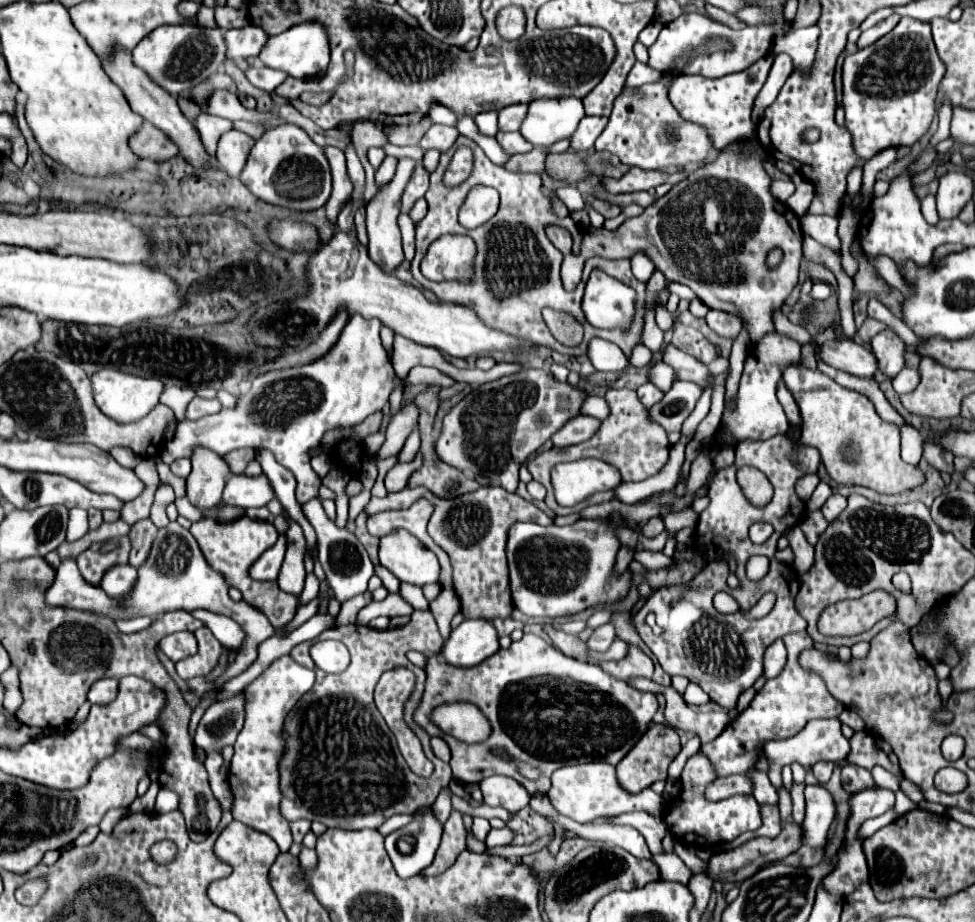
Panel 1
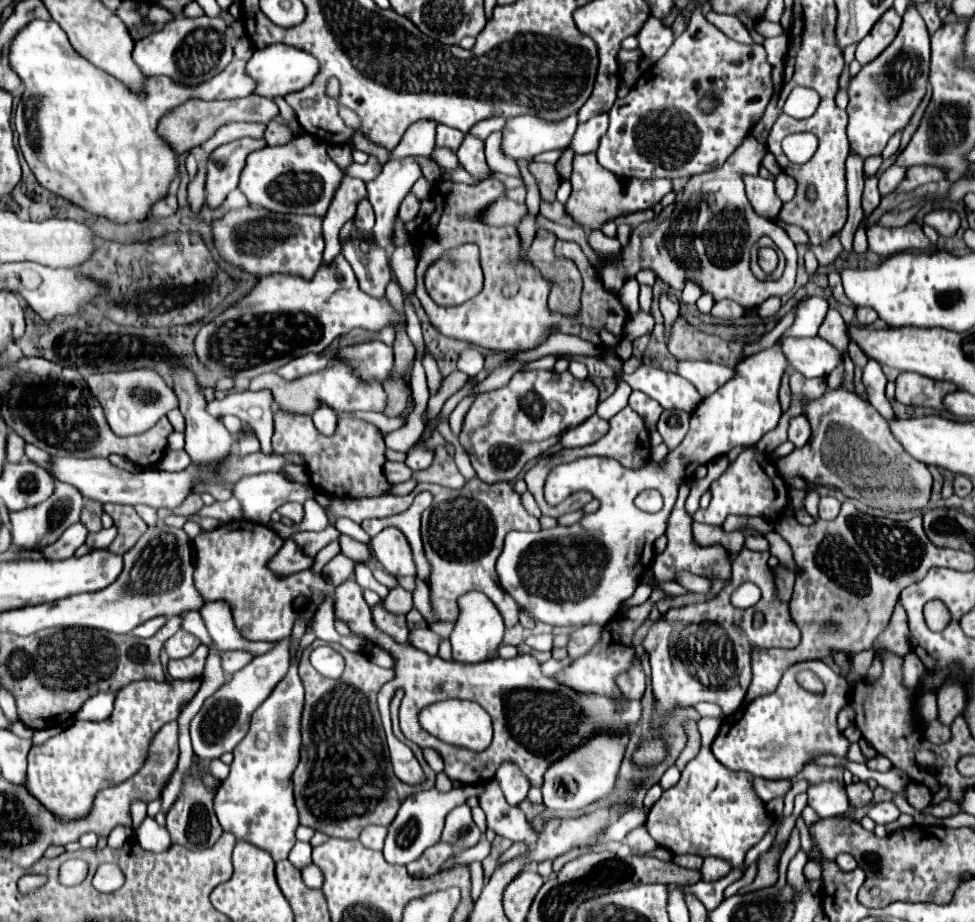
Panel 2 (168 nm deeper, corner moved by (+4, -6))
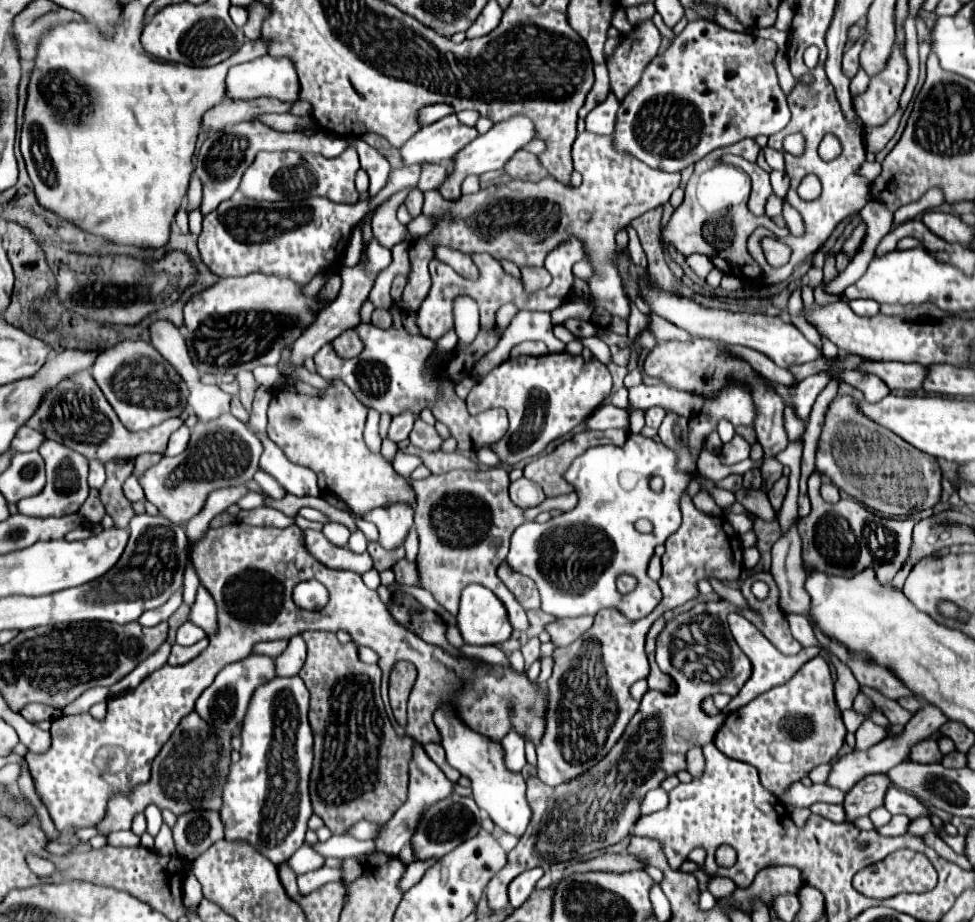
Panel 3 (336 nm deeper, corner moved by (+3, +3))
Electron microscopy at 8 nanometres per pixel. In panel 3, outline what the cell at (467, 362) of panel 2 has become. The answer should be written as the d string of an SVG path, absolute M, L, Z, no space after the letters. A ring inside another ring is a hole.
M469 297L455 301L455 331L459 345L471 345L479 333L479 309Z

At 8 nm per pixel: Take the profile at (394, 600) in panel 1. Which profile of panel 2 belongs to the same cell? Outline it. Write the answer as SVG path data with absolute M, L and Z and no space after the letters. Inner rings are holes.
M396 586L390 590L390 594L384 598L384 608L392 614L408 614L412 610L412 594L404 590L402 586Z

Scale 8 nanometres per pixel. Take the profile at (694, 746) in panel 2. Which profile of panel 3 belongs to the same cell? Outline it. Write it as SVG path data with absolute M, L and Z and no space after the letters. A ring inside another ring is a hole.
M691 749L687 753L687 771L697 777L701 773L701 767L703 767L703 755L701 755L701 749Z

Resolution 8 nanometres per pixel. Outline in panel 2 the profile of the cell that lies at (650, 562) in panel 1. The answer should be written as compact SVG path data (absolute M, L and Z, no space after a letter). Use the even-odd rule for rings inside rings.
M680 572L676 582L682 584L686 590L690 590L690 592L700 592L700 594L708 594L710 588L712 588L712 584L710 584L708 578L696 576L696 574L690 574L690 572Z

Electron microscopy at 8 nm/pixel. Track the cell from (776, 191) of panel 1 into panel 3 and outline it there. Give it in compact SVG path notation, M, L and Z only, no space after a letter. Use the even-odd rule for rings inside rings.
M725 155L723 161L743 169L751 177L753 189L751 189L751 197L749 197L749 211L753 215L765 215L765 203L767 203L769 195L773 193L771 183L769 183L769 173L763 171L757 163L745 161L743 157L737 157L737 155Z

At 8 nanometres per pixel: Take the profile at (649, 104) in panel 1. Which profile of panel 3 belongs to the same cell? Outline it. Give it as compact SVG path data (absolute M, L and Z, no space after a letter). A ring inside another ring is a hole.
M703 17L691 21L675 37L671 47L645 67L637 87L633 87L621 101L613 131L613 147L619 153L633 155L653 169L675 173L695 165L713 149L733 145L745 137L773 135L781 131L789 123L791 113L773 67L775 53L777 45L769 39L723 29Z

